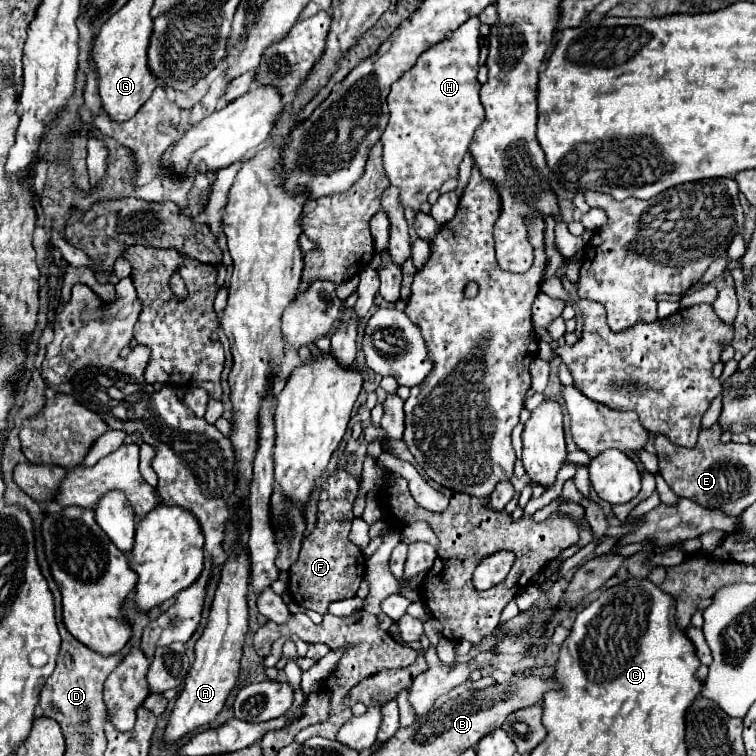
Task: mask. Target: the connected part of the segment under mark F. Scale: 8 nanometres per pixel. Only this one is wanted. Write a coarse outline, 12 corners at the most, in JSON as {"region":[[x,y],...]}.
{"region":[[358,483],[322,485],[316,529],[292,565],[290,595],[324,615],[354,597],[366,557],[350,541]]}

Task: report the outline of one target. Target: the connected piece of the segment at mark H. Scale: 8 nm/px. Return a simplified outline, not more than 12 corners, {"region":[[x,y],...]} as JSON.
{"region":[[480,19],[388,95],[384,169],[420,213],[484,123]]}

